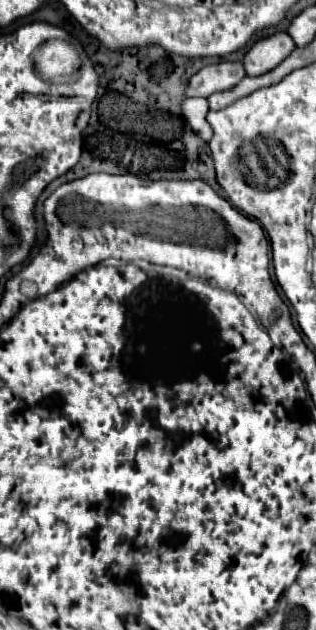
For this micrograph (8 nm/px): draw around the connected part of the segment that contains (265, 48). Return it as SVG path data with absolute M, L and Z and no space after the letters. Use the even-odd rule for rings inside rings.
M283 32L255 42L243 58L247 76L261 76L271 72L271 68L279 66L279 62L283 62L283 58L287 58L287 54L291 54L293 48L295 42L289 34Z

